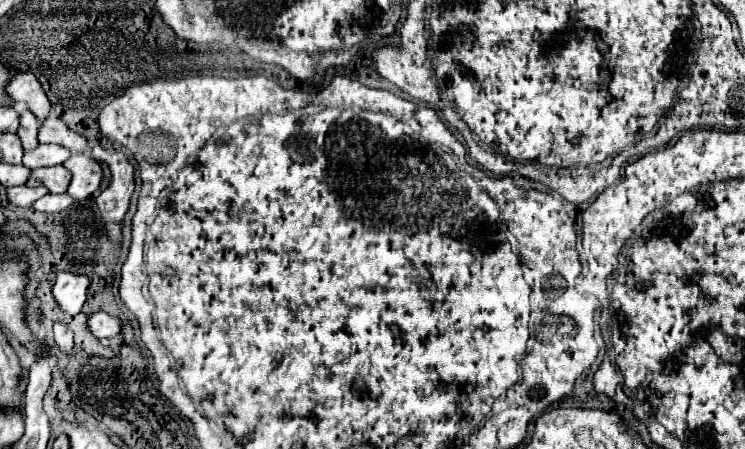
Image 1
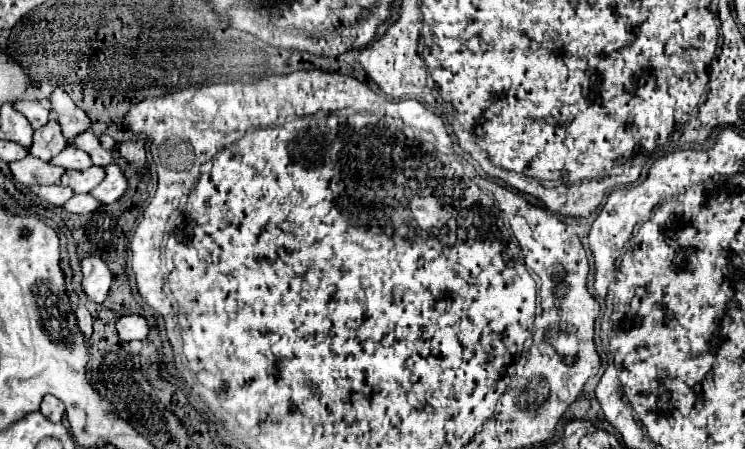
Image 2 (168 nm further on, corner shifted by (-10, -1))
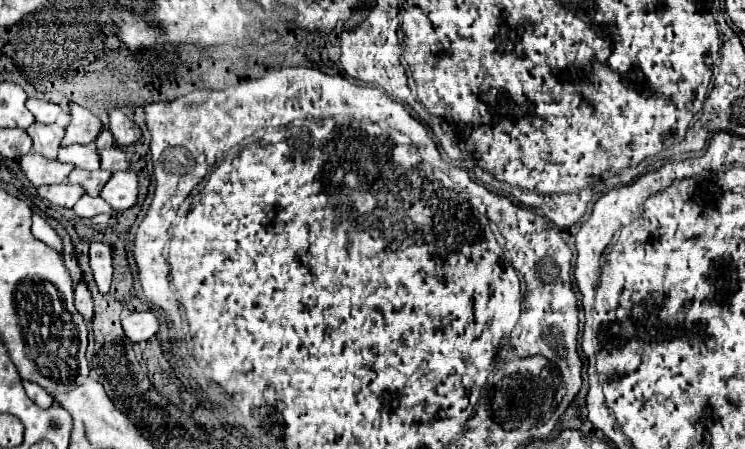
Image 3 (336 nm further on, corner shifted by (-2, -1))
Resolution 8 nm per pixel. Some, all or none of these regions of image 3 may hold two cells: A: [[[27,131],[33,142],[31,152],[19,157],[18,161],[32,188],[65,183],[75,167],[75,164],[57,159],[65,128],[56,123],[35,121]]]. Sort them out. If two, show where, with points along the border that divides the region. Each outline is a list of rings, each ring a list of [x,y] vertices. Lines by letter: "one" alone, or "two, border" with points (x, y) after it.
A: two, border (31, 151), (40, 152), (44, 156), (56, 159)

